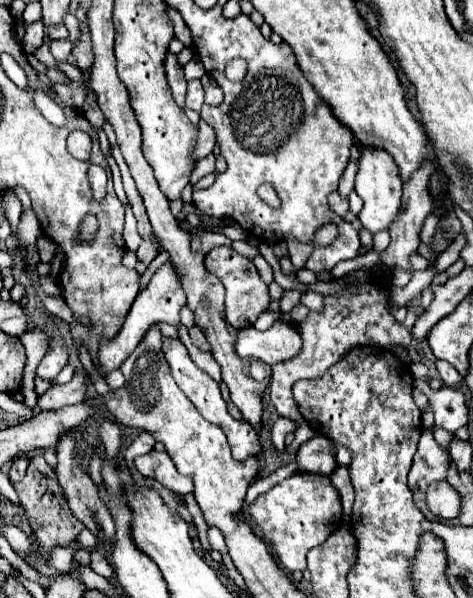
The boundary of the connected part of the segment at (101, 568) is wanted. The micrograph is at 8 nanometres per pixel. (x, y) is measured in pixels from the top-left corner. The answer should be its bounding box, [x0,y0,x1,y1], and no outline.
[90,551,114,579]

